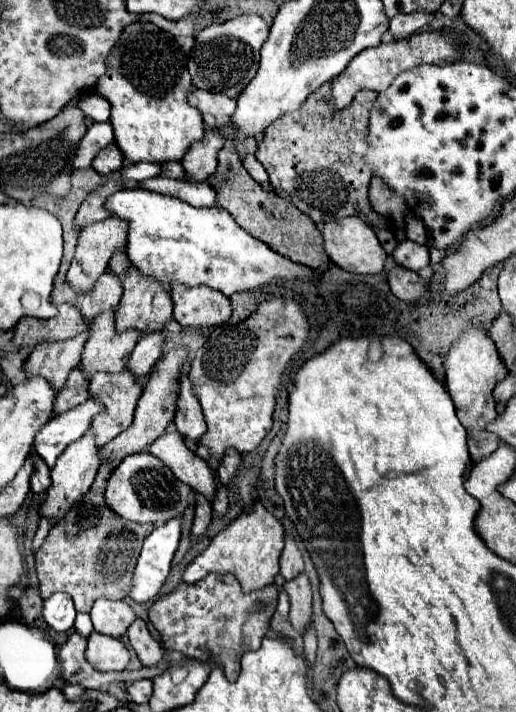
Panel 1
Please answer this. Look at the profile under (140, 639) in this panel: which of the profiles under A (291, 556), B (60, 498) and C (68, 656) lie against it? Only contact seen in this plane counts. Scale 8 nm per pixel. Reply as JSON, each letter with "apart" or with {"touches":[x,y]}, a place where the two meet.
{"A":"apart","B":"apart","C":{"touches":[151,666]}}

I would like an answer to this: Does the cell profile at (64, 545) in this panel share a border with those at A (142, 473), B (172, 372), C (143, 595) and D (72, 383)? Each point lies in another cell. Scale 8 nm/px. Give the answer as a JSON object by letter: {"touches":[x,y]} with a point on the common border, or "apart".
{"A":{"touches":[116,512]},"B":{"touches":[107,464]},"C":{"touches":[137,560]},"D":"apart"}

